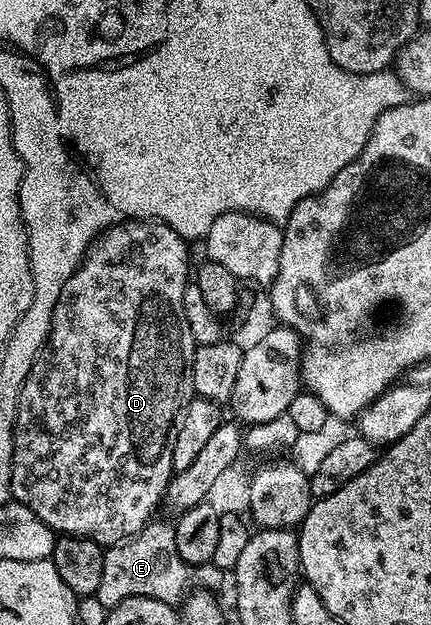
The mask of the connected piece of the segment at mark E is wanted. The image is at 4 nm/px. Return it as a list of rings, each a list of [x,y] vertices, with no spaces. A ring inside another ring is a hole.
[[[151,521],[132,538],[127,538],[118,545],[109,547],[103,553],[104,573],[100,575],[100,588],[97,598],[100,604],[107,608],[120,604],[120,600],[128,600],[132,596],[148,596],[156,600],[164,600],[171,604],[178,604],[186,595],[195,589],[194,574],[198,574],[197,585],[210,592],[222,582],[222,574],[217,570],[217,565],[207,564],[195,567],[180,560],[176,552],[176,536],[173,525]]]

